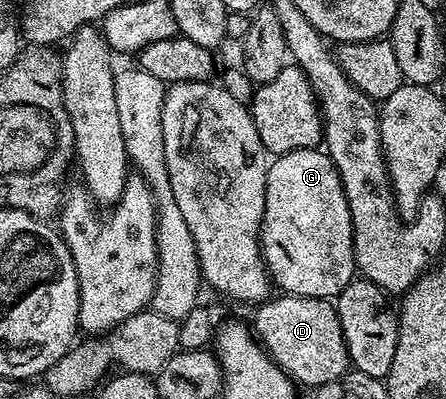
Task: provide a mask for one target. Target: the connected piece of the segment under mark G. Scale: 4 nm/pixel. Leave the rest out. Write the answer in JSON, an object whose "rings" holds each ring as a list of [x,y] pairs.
{"rings":[[[296,148],[293,152],[281,152],[269,163],[268,177],[266,178],[266,206],[264,217],[260,227],[260,253],[264,256],[264,266],[272,278],[273,285],[281,293],[290,296],[309,296],[310,298],[322,298],[327,300],[340,295],[341,290],[348,285],[357,275],[356,255],[352,252],[352,219],[350,218],[350,206],[344,193],[344,187],[340,181],[338,170],[334,162],[329,158],[327,151],[315,148]]]}

